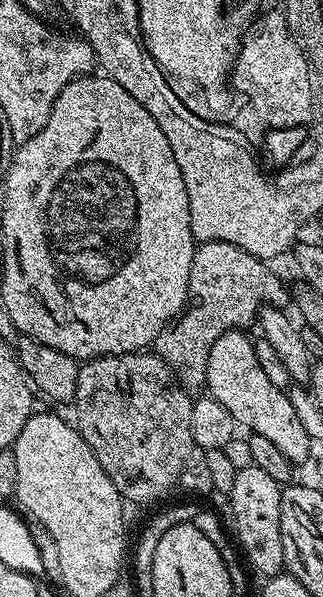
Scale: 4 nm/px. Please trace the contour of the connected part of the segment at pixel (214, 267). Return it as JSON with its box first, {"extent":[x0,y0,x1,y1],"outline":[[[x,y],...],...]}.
{"extent":[152,242,291,388],"outline":[[[203,242],[195,245],[192,256],[192,272],[188,272],[188,296],[186,304],[182,307],[182,313],[167,324],[166,327],[155,336],[152,343],[153,353],[165,360],[174,371],[179,382],[187,388],[201,387],[206,380],[208,372],[208,352],[212,352],[212,344],[224,336],[229,330],[240,330],[250,325],[257,319],[259,310],[264,304],[286,308],[291,305],[291,291],[286,291],[282,278],[269,270],[267,263],[255,254],[244,252],[236,244],[227,242]]]}

